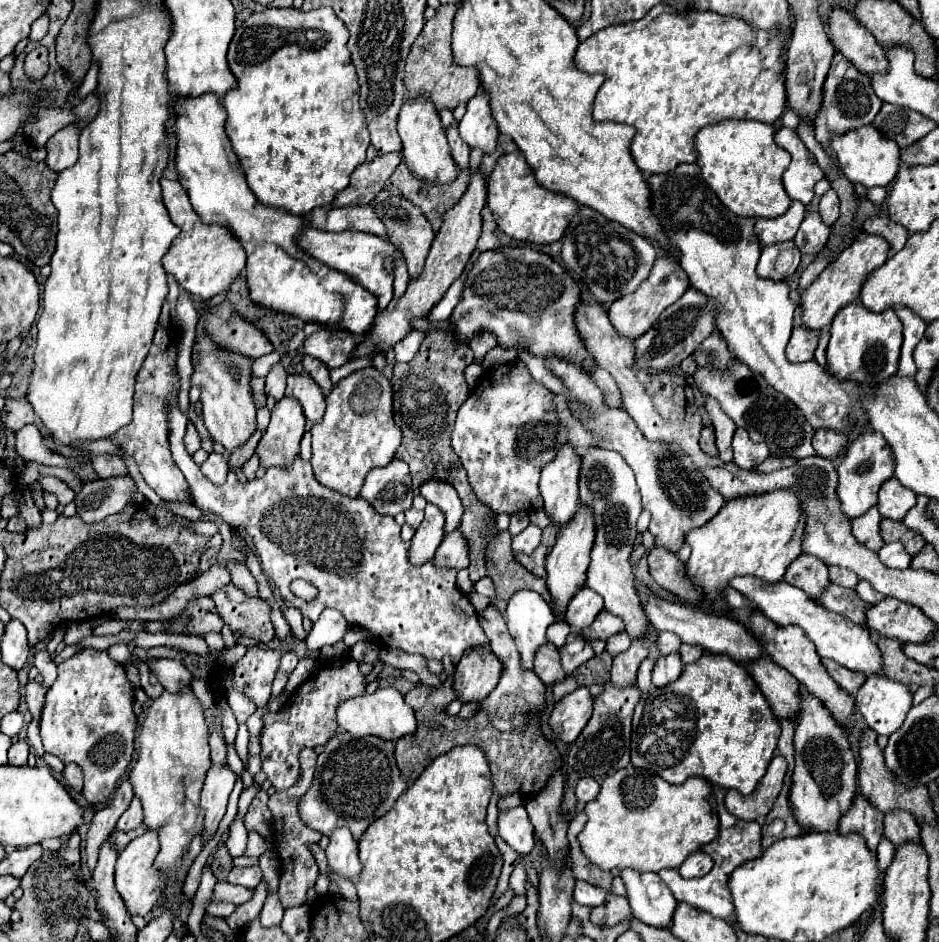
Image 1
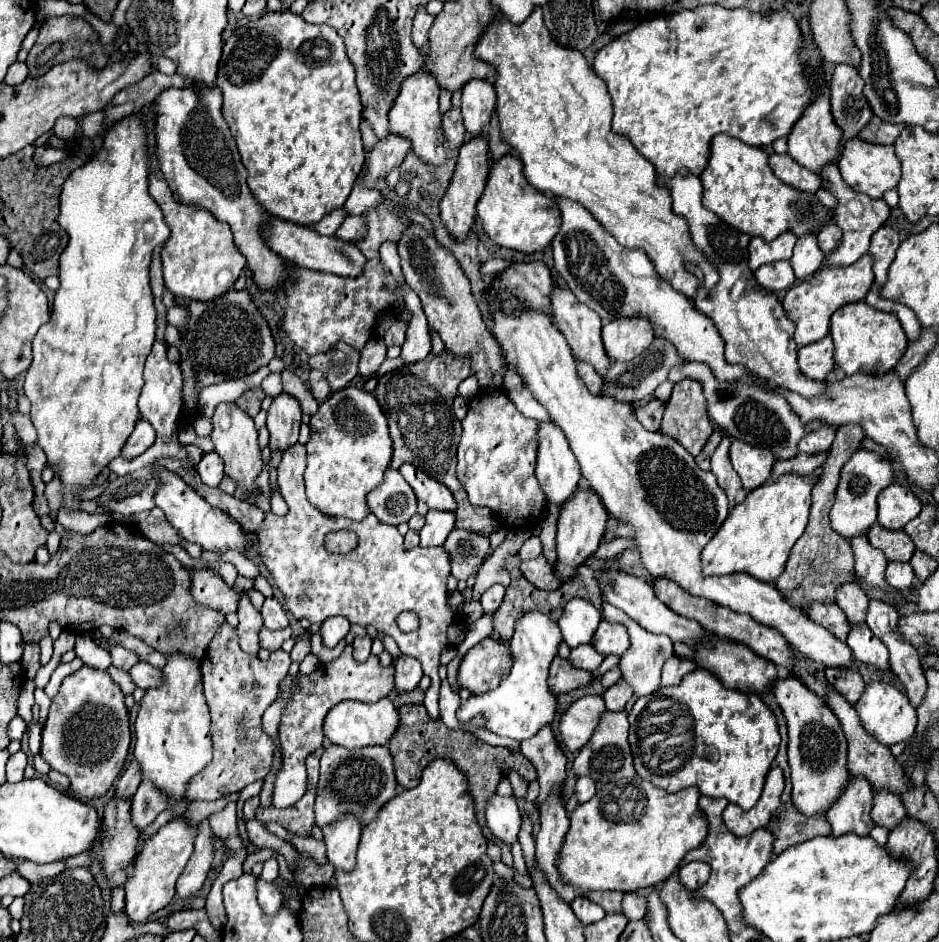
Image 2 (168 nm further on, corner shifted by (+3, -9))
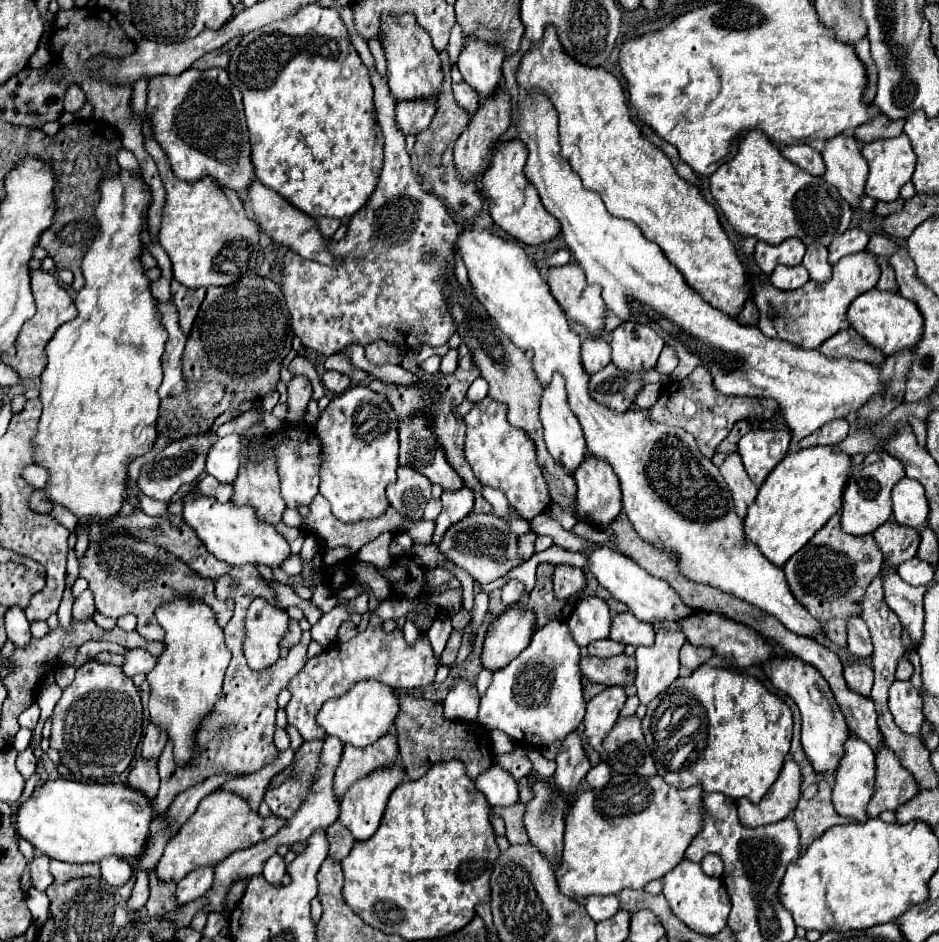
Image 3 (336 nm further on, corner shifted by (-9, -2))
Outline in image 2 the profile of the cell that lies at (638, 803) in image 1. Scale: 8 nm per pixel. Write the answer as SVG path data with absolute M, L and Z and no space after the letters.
M642 777L606 783L590 801L578 805L570 815L570 831L558 861L562 879L578 889L578 895L584 895L584 891L592 889L636 891L644 887L656 887L658 883L666 881L680 867L686 853L694 847L700 847L708 835L708 821L698 805L698 799L700 793L694 787L678 793L666 793Z

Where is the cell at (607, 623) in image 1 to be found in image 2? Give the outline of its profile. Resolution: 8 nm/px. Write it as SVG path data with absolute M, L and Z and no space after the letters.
M600 621L600 627L594 633L592 645L602 655L622 655L630 647L630 639L626 627L620 623Z

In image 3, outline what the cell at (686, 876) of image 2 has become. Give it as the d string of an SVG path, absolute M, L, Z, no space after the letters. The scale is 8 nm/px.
M716 854L706 856L706 858L702 860L702 870L704 870L706 876L718 878L718 876L722 874L722 860L720 860L720 856L716 856Z

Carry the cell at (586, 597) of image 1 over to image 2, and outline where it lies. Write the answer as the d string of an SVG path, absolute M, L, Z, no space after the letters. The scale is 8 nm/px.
M570 599L564 607L564 613L558 621L562 629L562 637L570 647L578 647L582 643L590 643L592 635L598 629L602 615L600 611L584 601L584 599Z

